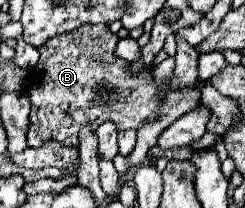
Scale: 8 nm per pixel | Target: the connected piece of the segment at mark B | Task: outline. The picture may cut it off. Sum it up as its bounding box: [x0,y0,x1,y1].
[26,26,198,148]

